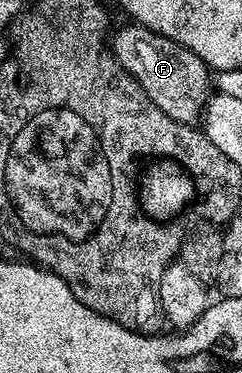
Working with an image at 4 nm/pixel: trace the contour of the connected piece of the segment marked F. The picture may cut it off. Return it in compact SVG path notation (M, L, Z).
M128 25L112 32L111 54L123 68L176 121L196 124L202 118L206 103L211 98L211 68L198 55L191 53L174 39L163 37L140 25Z

